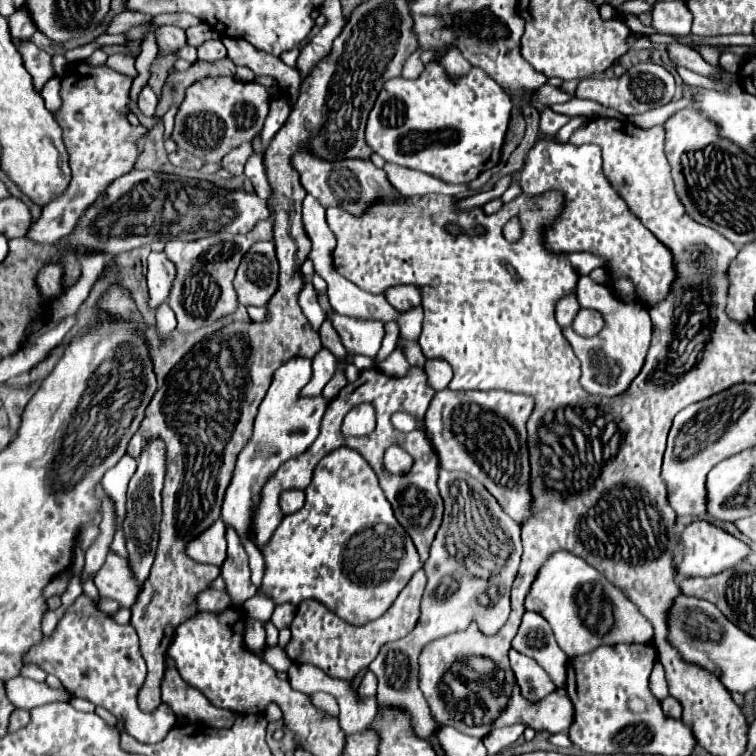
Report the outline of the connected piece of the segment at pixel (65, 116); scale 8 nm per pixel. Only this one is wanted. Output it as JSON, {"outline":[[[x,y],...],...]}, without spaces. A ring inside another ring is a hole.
{"outline":[[[87,61],[69,63],[69,71],[61,79],[61,109],[53,115],[63,129],[63,143],[69,153],[73,179],[65,193],[46,205],[41,216],[29,227],[25,235],[29,241],[51,245],[65,233],[71,233],[83,209],[87,209],[117,177],[133,169],[139,157],[137,141],[147,135],[147,127],[135,127],[127,121],[131,81],[129,75],[107,65],[93,67]]]}

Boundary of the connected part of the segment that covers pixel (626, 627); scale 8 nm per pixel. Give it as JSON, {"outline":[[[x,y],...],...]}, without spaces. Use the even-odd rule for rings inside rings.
{"outline":[[[557,551],[543,563],[525,597],[525,609],[547,619],[561,651],[569,659],[591,653],[601,645],[645,643],[653,637],[651,623],[621,593],[621,589],[605,581],[605,577],[583,563],[581,557],[567,551]]]}

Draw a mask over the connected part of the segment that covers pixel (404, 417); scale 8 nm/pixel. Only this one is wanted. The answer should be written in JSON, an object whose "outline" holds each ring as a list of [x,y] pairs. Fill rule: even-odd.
{"outline":[[[395,413],[395,415],[391,417],[391,423],[393,423],[395,429],[399,429],[399,431],[403,431],[403,433],[409,433],[409,431],[417,429],[415,417],[411,417],[411,415],[407,415],[407,413]]]}

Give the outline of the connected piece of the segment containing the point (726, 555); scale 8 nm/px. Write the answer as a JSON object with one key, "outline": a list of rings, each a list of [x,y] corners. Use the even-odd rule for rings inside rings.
{"outline":[[[695,521],[687,525],[679,535],[679,543],[683,547],[683,557],[675,565],[675,573],[679,577],[711,577],[727,567],[741,563],[749,553],[749,547],[745,543],[707,521]]]}

